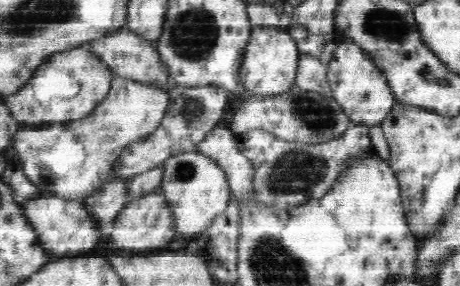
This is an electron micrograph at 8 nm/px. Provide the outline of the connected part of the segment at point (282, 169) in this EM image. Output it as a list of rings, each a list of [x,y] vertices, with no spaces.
[[[352,122],[340,136],[318,144],[282,140],[260,129],[236,134],[235,137],[240,152],[256,164],[258,200],[266,205],[288,206],[324,196],[336,187],[356,161],[378,157],[370,139],[370,127],[365,122]]]

